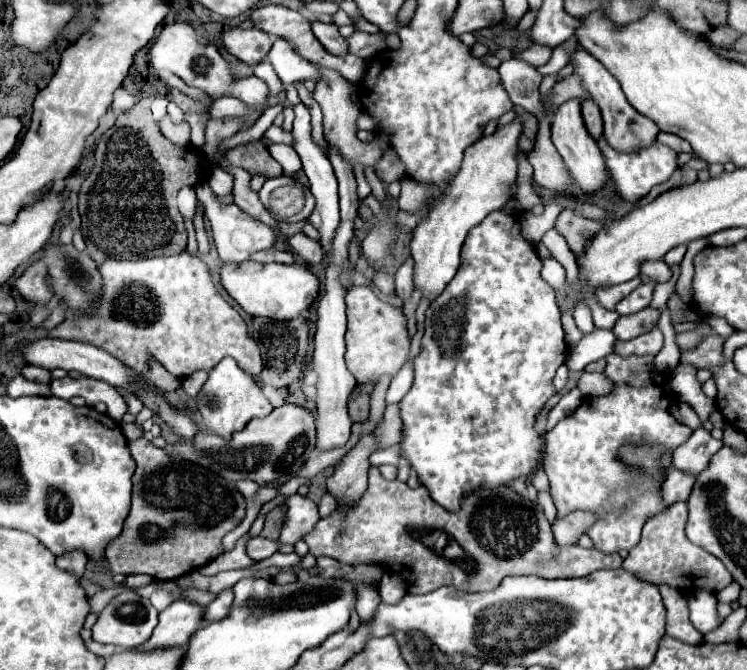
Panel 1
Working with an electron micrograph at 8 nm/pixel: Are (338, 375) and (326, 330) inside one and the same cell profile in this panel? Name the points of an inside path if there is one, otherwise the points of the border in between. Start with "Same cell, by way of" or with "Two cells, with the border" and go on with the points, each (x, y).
Same cell, by way of (324, 354)

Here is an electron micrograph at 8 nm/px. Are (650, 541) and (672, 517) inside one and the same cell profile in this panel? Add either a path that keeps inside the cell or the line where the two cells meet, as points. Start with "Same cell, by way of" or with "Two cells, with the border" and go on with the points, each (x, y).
Same cell, by way of (661, 530)

